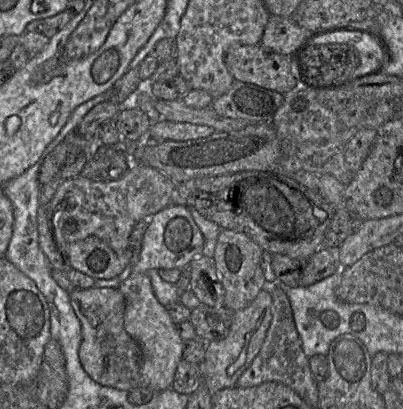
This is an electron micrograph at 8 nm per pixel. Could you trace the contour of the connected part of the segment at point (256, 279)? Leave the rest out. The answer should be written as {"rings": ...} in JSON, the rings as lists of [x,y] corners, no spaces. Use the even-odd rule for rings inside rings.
{"rings":[[[222,229],[212,250],[212,257],[224,293],[224,306],[232,312],[247,307],[263,289],[266,279],[261,267],[264,250],[247,235]]]}

